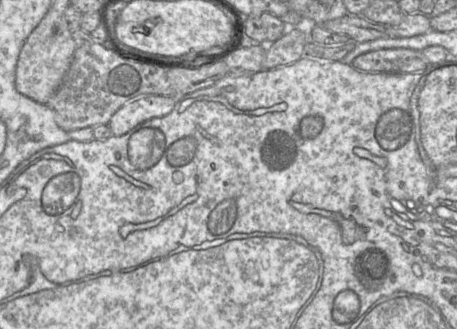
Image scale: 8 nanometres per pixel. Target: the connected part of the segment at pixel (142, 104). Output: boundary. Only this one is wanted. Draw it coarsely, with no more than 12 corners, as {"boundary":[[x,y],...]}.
{"boundary":[[141,95],[110,119],[121,136],[175,107],[176,97]]}

